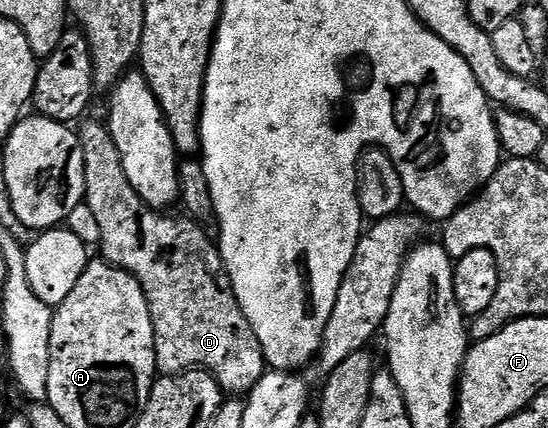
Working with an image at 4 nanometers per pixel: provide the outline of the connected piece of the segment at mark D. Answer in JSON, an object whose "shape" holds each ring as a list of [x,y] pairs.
{"shape":[[[86,119],[80,125],[79,135],[81,138],[81,149],[83,150],[83,174],[85,175],[85,199],[84,204],[91,206],[95,219],[99,222],[99,249],[108,263],[114,264],[116,268],[123,269],[124,272],[130,272],[139,282],[139,286],[143,290],[143,294],[149,303],[151,312],[151,326],[155,332],[155,358],[157,359],[158,373],[166,376],[176,376],[179,372],[187,372],[190,370],[204,370],[210,372],[219,382],[222,393],[228,394],[233,398],[244,397],[259,382],[259,378],[263,378],[267,371],[265,355],[259,346],[259,338],[255,338],[255,334],[251,330],[251,322],[247,322],[247,318],[243,314],[243,310],[239,306],[239,302],[235,298],[232,288],[229,286],[228,279],[225,275],[225,267],[221,261],[221,249],[216,243],[204,232],[202,225],[192,218],[184,218],[185,220],[176,220],[175,217],[169,216],[173,214],[162,214],[160,211],[146,208],[145,203],[139,198],[139,194],[135,194],[135,190],[131,186],[131,182],[127,182],[127,174],[123,174],[123,166],[119,154],[115,150],[115,142],[111,138],[108,127],[104,123],[101,124],[97,120]]]}

